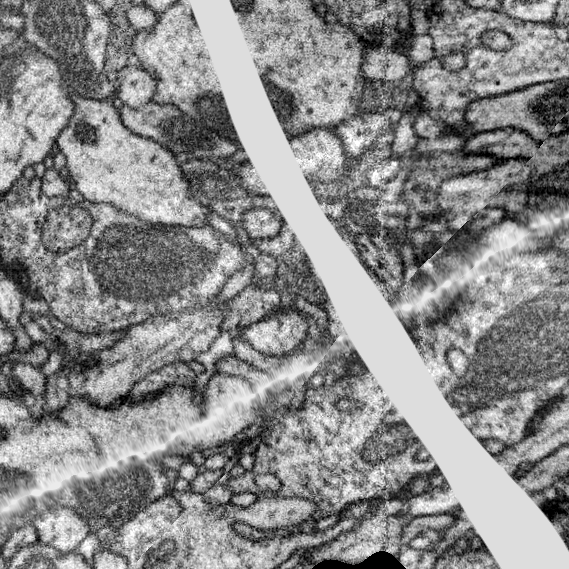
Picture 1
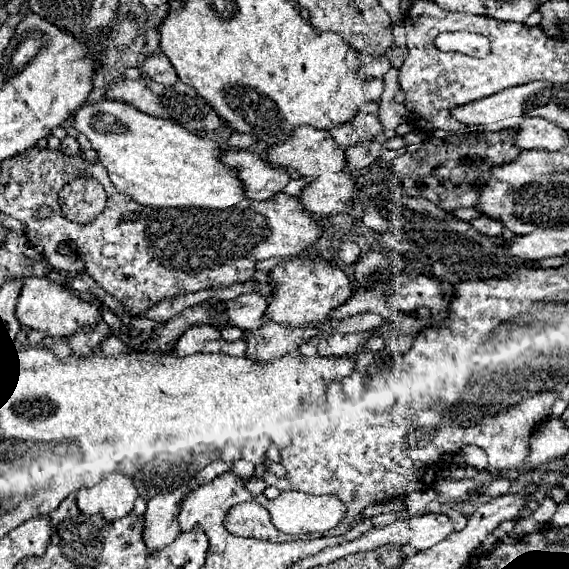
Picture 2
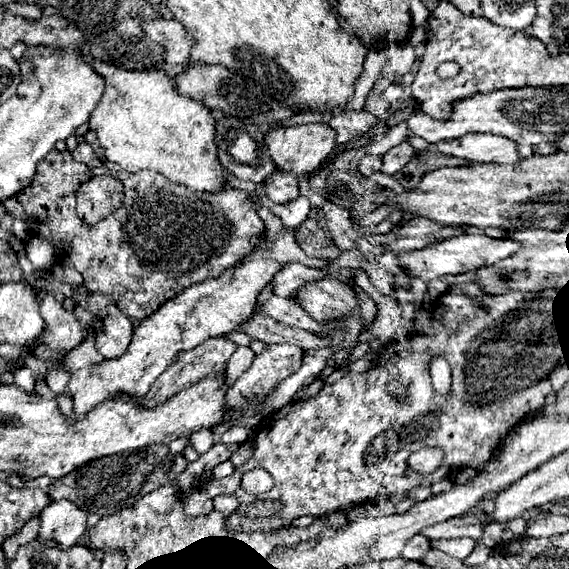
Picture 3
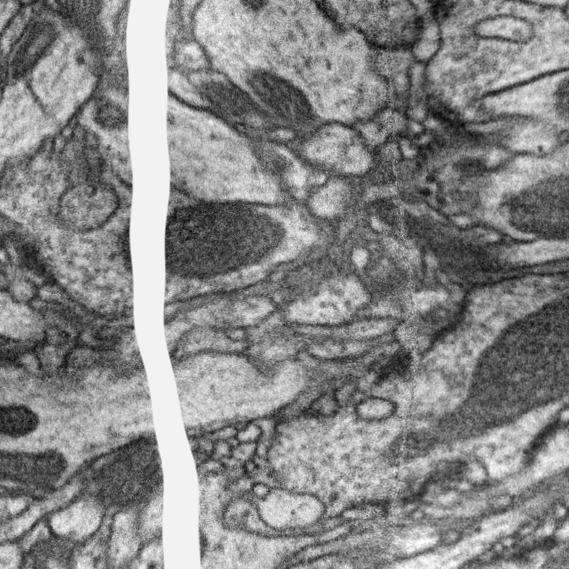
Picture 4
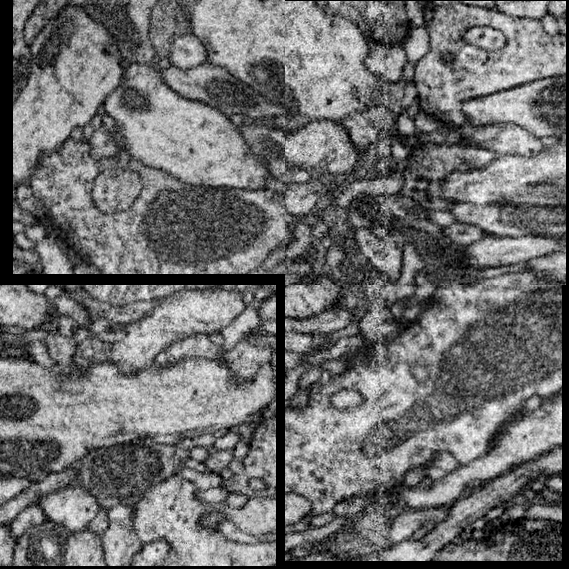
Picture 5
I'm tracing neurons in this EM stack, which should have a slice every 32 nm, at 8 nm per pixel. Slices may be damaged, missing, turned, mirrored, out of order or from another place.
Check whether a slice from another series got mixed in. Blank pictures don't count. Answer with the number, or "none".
none

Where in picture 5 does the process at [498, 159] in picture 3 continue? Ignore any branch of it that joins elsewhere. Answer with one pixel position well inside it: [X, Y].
[507, 139]

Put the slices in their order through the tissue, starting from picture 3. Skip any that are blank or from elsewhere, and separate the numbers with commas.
3, 1, 5, 4, 2

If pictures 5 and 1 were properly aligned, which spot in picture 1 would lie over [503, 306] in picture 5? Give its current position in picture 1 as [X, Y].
[537, 295]

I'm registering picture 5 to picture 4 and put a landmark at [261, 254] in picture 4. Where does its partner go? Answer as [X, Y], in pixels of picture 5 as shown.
[249, 241]

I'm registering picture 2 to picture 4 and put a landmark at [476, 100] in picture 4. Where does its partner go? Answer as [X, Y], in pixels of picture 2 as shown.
[442, 111]

